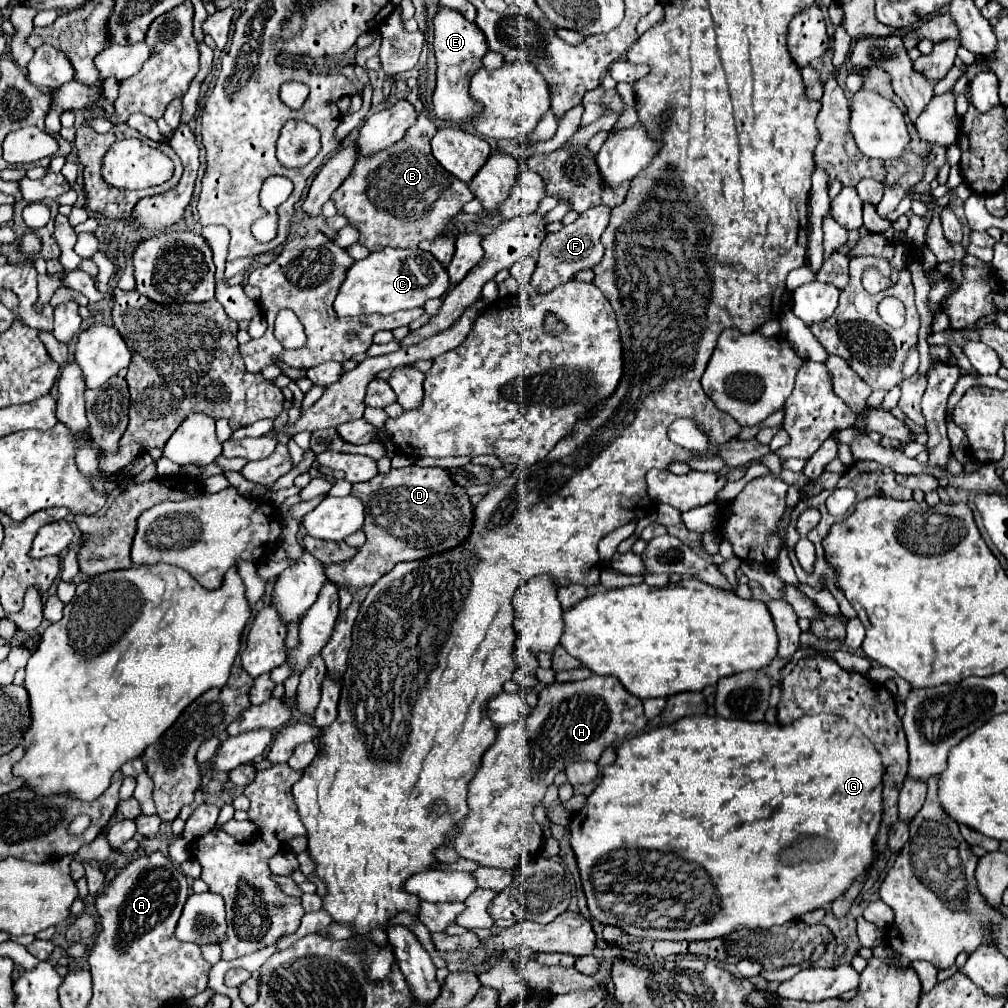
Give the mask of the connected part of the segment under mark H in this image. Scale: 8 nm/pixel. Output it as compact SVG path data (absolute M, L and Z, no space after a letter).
M592 674L582 682L554 682L546 686L538 694L538 704L532 708L532 712L520 722L500 726L494 744L482 754L482 764L468 784L468 814L464 822L458 822L458 832L448 842L450 848L454 848L460 858L472 860L478 866L512 870L522 860L530 860L534 854L538 854L542 846L542 828L534 820L534 806L544 798L544 792L552 784L554 776L558 772L564 772L564 768L572 762L596 762L604 748L626 736L640 734L646 724L648 718L644 716L642 700L632 698L632 694L628 694L624 686L620 686L620 682L612 676Z

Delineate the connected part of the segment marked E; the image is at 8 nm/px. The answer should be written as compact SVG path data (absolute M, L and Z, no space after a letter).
M444 6L438 8L438 14L434 18L434 54L436 54L436 64L438 64L438 80L436 80L436 90L432 96L434 102L434 114L448 122L448 124L472 124L472 118L480 114L480 102L470 98L468 84L472 74L482 68L482 56L488 52L484 32L474 24L468 22L462 14L456 10L448 10Z

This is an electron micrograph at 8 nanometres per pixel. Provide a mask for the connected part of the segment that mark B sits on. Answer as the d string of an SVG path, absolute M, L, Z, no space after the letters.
M418 116L416 124L406 132L406 136L372 156L362 156L352 174L346 178L346 182L332 194L332 202L336 204L338 214L348 218L348 224L354 226L360 234L358 242L366 246L370 252L378 252L386 246L390 248L418 248L422 240L432 240L448 230L450 220L462 212L462 206L474 198L468 184L454 178L450 172L446 172L436 158L430 152L430 138L434 136L436 128L430 124L426 116Z

